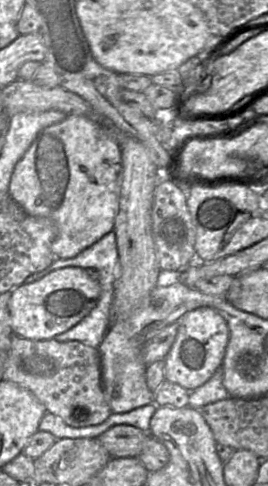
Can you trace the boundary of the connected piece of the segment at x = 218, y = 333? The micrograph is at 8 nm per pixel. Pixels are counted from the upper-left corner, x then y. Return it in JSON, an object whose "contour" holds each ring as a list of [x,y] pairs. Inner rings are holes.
{"contour":[[[200,307],[184,314],[178,323],[176,338],[164,359],[165,380],[191,392],[207,382],[222,366],[229,341],[229,327],[223,316],[211,307]]]}

